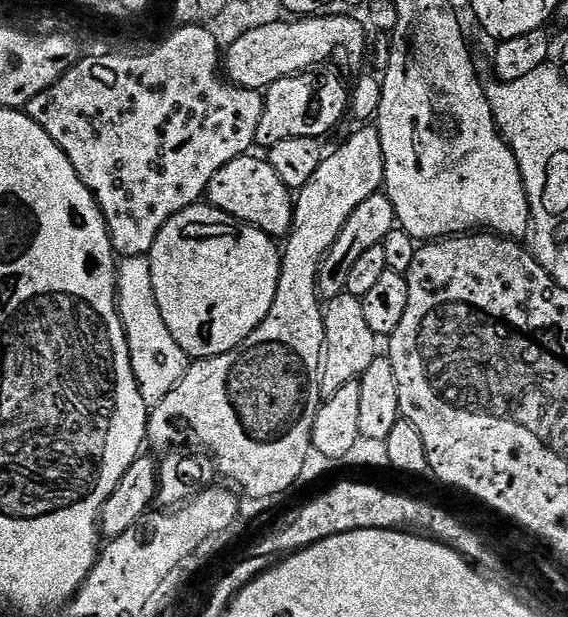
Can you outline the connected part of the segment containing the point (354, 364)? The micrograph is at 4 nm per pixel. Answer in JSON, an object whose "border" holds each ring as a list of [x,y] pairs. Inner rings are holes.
{"border":[[[344,292],[336,295],[336,299],[325,302],[322,318],[324,319],[324,347],[322,348],[322,379],[323,398],[336,395],[344,383],[352,383],[368,371],[372,359],[379,356],[379,338],[374,336],[372,327],[368,327],[364,319],[364,307],[360,297],[353,297]]]}

